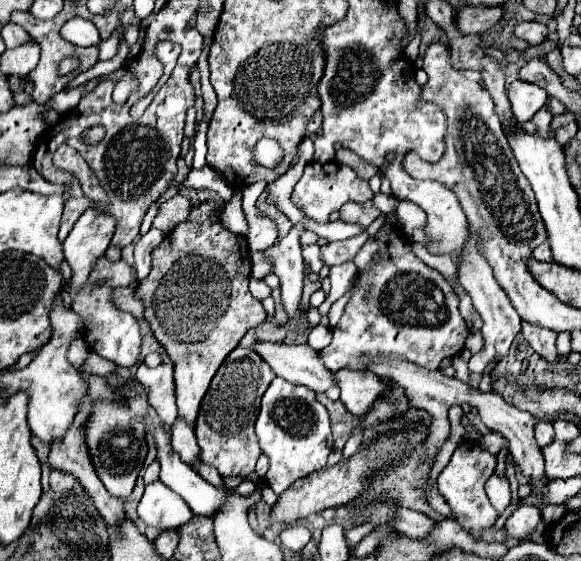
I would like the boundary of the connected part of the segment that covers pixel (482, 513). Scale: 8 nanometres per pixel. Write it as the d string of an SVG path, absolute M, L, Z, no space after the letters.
M463 440L457 450L453 452L449 464L443 468L443 472L439 474L439 492L443 494L443 498L447 500L447 504L453 510L455 520L475 538L481 538L481 532L491 528L497 520L497 512L493 510L487 494L485 494L485 482L495 474L495 466L497 466L497 458L493 454L489 454L487 450L483 450L479 446L479 442L473 440Z

